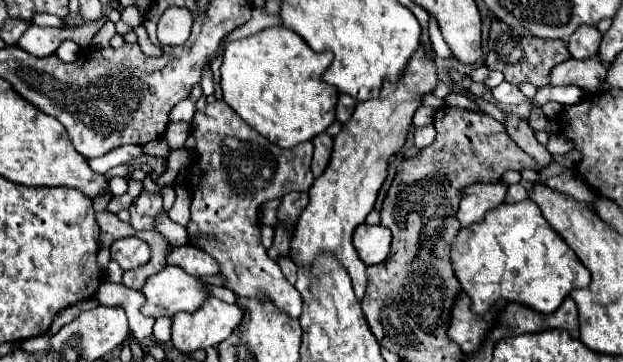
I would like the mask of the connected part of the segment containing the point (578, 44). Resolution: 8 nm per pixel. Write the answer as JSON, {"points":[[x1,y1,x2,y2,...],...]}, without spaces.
{"points":[[579,29,575,37,567,41,567,49,573,59,589,59,595,57,601,45,601,33,597,29]]}

